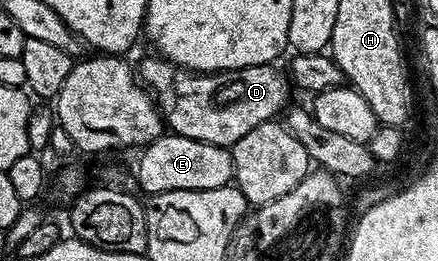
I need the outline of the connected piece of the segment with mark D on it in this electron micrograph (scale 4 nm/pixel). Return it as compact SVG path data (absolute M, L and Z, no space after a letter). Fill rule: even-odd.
M155 57L138 63L138 78L148 88L167 130L210 145L231 148L250 129L275 120L289 106L290 79L271 63L243 67L237 71L193 73L169 59Z

